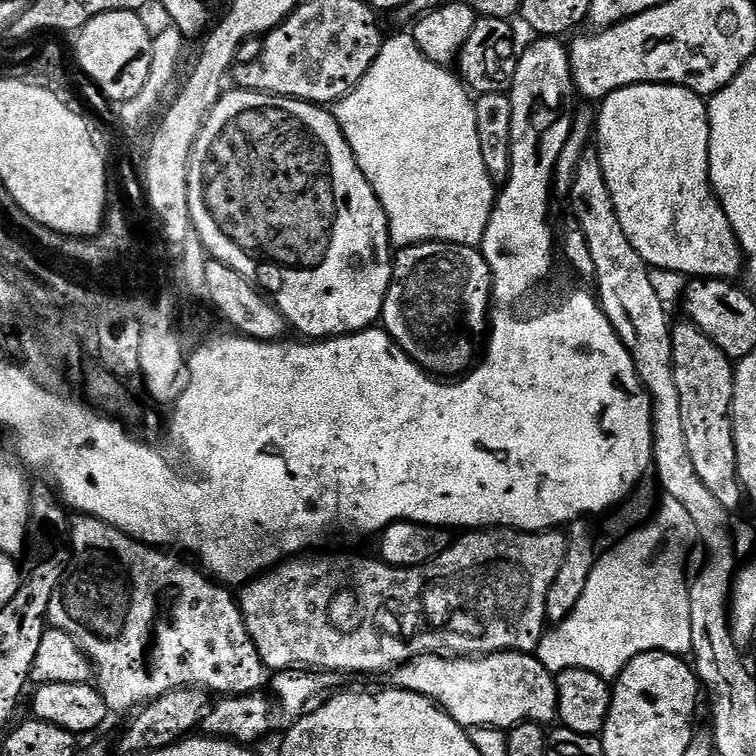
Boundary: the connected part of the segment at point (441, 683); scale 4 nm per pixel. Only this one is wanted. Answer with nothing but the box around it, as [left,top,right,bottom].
[391,652,558,730]

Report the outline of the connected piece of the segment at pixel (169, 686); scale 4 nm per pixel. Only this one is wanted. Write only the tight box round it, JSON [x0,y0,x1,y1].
[48,530,270,713]

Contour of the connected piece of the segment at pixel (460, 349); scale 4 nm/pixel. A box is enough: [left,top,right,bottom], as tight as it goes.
[382,244,492,378]

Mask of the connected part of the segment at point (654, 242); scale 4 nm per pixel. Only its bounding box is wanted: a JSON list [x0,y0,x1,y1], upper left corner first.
[594,84,746,278]

